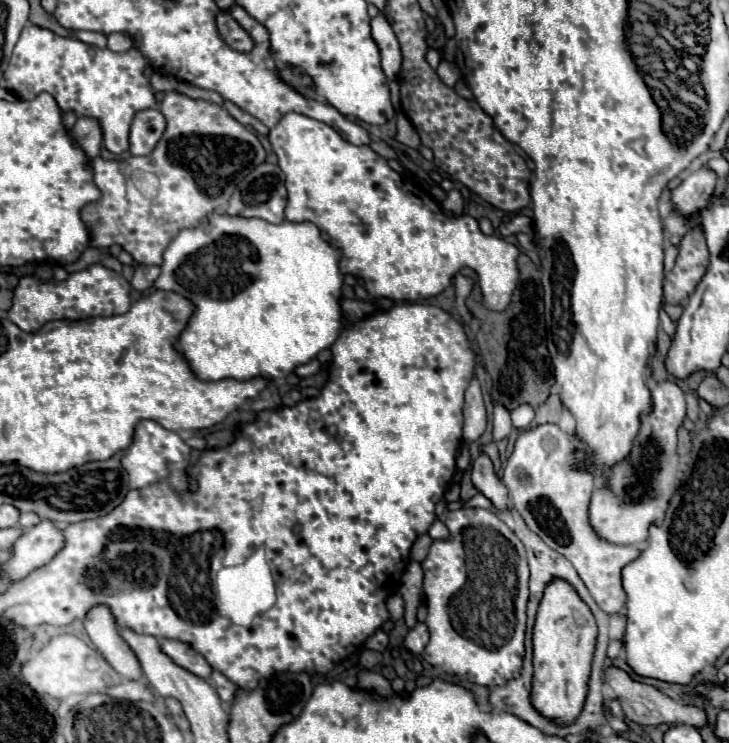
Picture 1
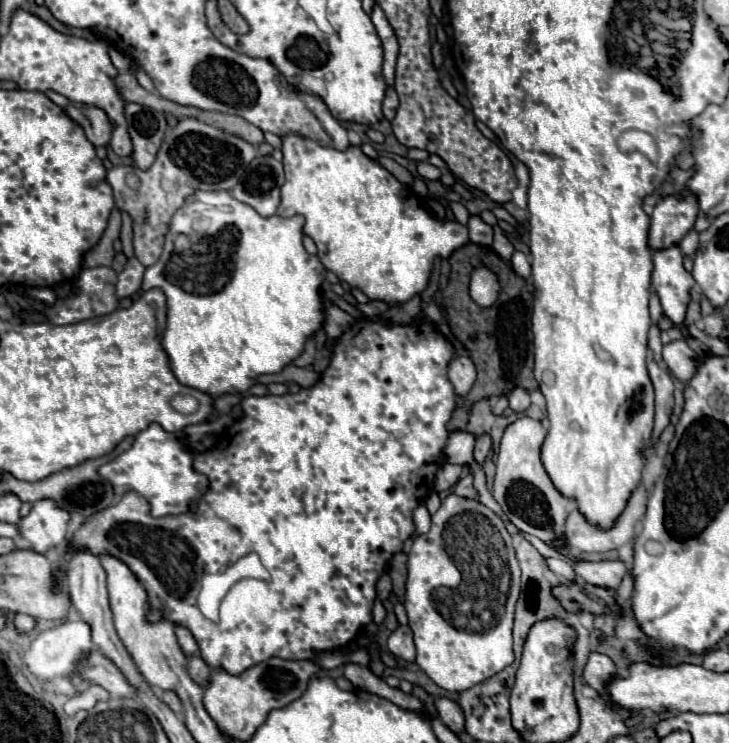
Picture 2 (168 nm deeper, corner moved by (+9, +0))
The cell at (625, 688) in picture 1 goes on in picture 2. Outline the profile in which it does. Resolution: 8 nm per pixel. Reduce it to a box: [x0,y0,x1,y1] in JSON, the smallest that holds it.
[583,652,617,692]

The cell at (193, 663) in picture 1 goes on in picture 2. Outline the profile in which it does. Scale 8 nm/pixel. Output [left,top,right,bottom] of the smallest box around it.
[175,624,199,654]

